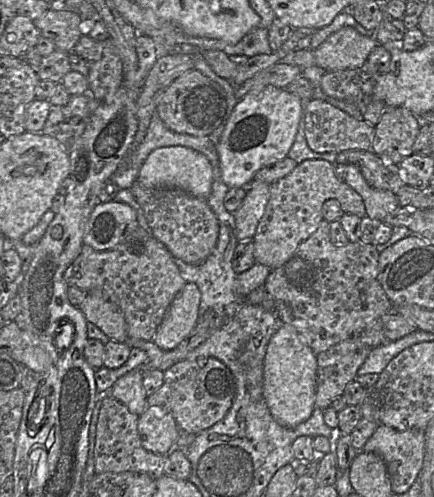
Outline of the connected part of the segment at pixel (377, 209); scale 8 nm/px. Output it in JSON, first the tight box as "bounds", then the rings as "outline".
{"bounds":[345,164,400,222],"outline":[[[354,164],[346,165],[345,182],[362,197],[366,208],[366,218],[372,221],[382,222],[385,216],[400,207],[396,194],[390,190],[370,186],[360,169]]]}

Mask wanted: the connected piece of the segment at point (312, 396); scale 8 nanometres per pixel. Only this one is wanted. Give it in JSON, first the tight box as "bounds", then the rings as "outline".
{"bounds":[263,323,317,428],"outline":[[[280,323],[270,339],[264,360],[263,397],[273,418],[287,428],[294,428],[308,420],[316,407],[316,385],[317,355],[296,328]]]}

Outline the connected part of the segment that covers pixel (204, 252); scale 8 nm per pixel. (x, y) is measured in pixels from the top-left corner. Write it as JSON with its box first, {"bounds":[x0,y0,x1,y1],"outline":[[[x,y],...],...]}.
{"bounds":[130,180,219,265],"outline":[[[138,180],[130,190],[144,211],[150,233],[166,246],[174,258],[193,265],[200,265],[207,259],[219,235],[219,222],[207,199],[179,189],[146,188]]]}

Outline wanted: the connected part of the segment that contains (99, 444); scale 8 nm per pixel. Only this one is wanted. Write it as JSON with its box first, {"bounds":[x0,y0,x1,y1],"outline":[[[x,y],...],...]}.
{"bounds":[94,394,167,479],"outline":[[[105,394],[101,400],[101,410],[96,428],[94,465],[96,474],[142,472],[153,479],[165,475],[164,466],[167,455],[156,454],[143,448],[138,434],[138,417],[120,401]]]}

